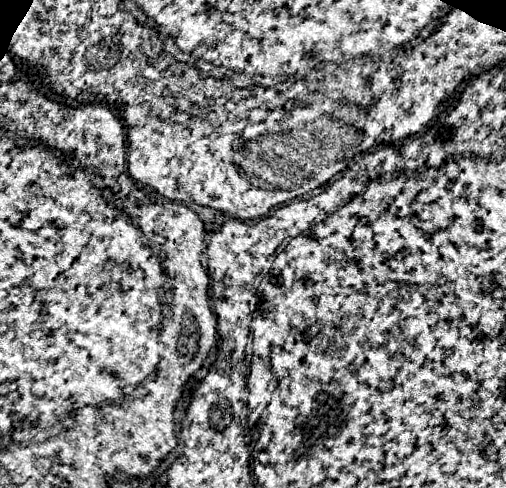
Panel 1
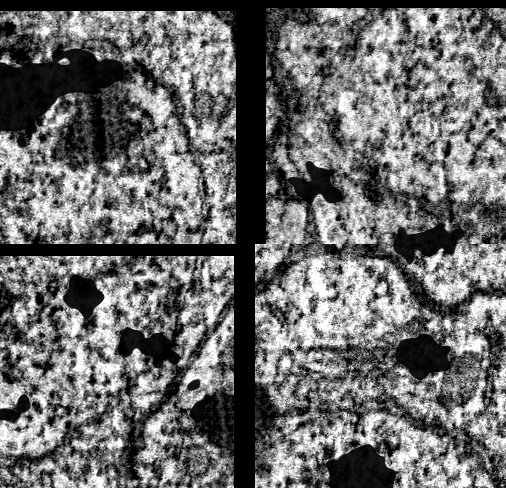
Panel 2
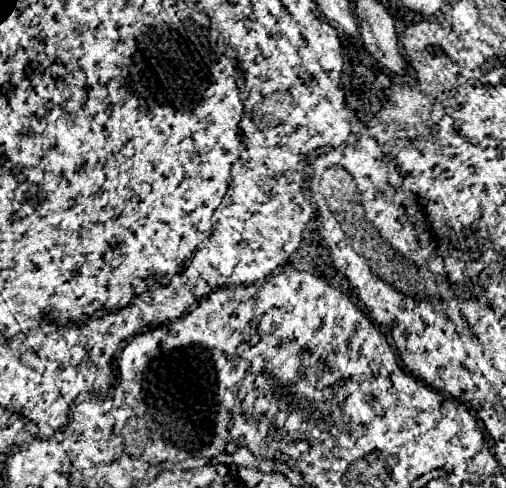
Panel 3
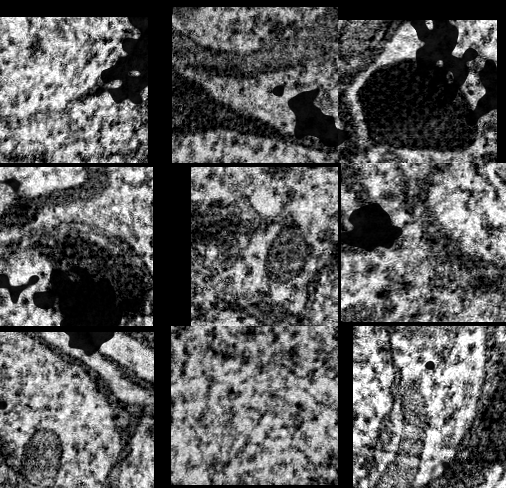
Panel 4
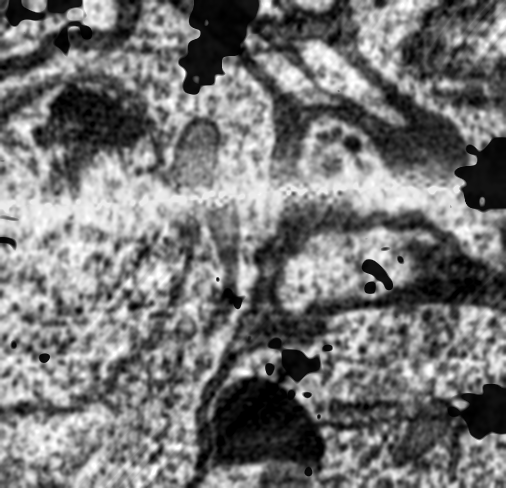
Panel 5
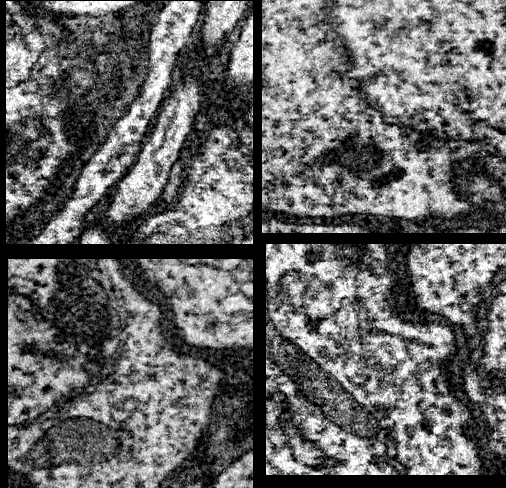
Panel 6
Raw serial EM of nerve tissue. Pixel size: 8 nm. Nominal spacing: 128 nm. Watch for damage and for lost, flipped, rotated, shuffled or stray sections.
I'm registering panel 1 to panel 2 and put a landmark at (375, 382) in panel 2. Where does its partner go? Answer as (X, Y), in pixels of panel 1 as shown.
(191, 66)

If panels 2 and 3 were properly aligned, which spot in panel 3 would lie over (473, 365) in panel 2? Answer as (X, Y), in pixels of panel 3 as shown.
(406, 456)

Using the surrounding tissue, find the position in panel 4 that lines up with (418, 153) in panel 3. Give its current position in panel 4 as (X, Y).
(377, 266)

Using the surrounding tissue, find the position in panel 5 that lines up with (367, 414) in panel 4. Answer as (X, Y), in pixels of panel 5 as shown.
(185, 260)

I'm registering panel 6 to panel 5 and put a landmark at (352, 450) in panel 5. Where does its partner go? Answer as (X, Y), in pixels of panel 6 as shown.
(332, 347)

